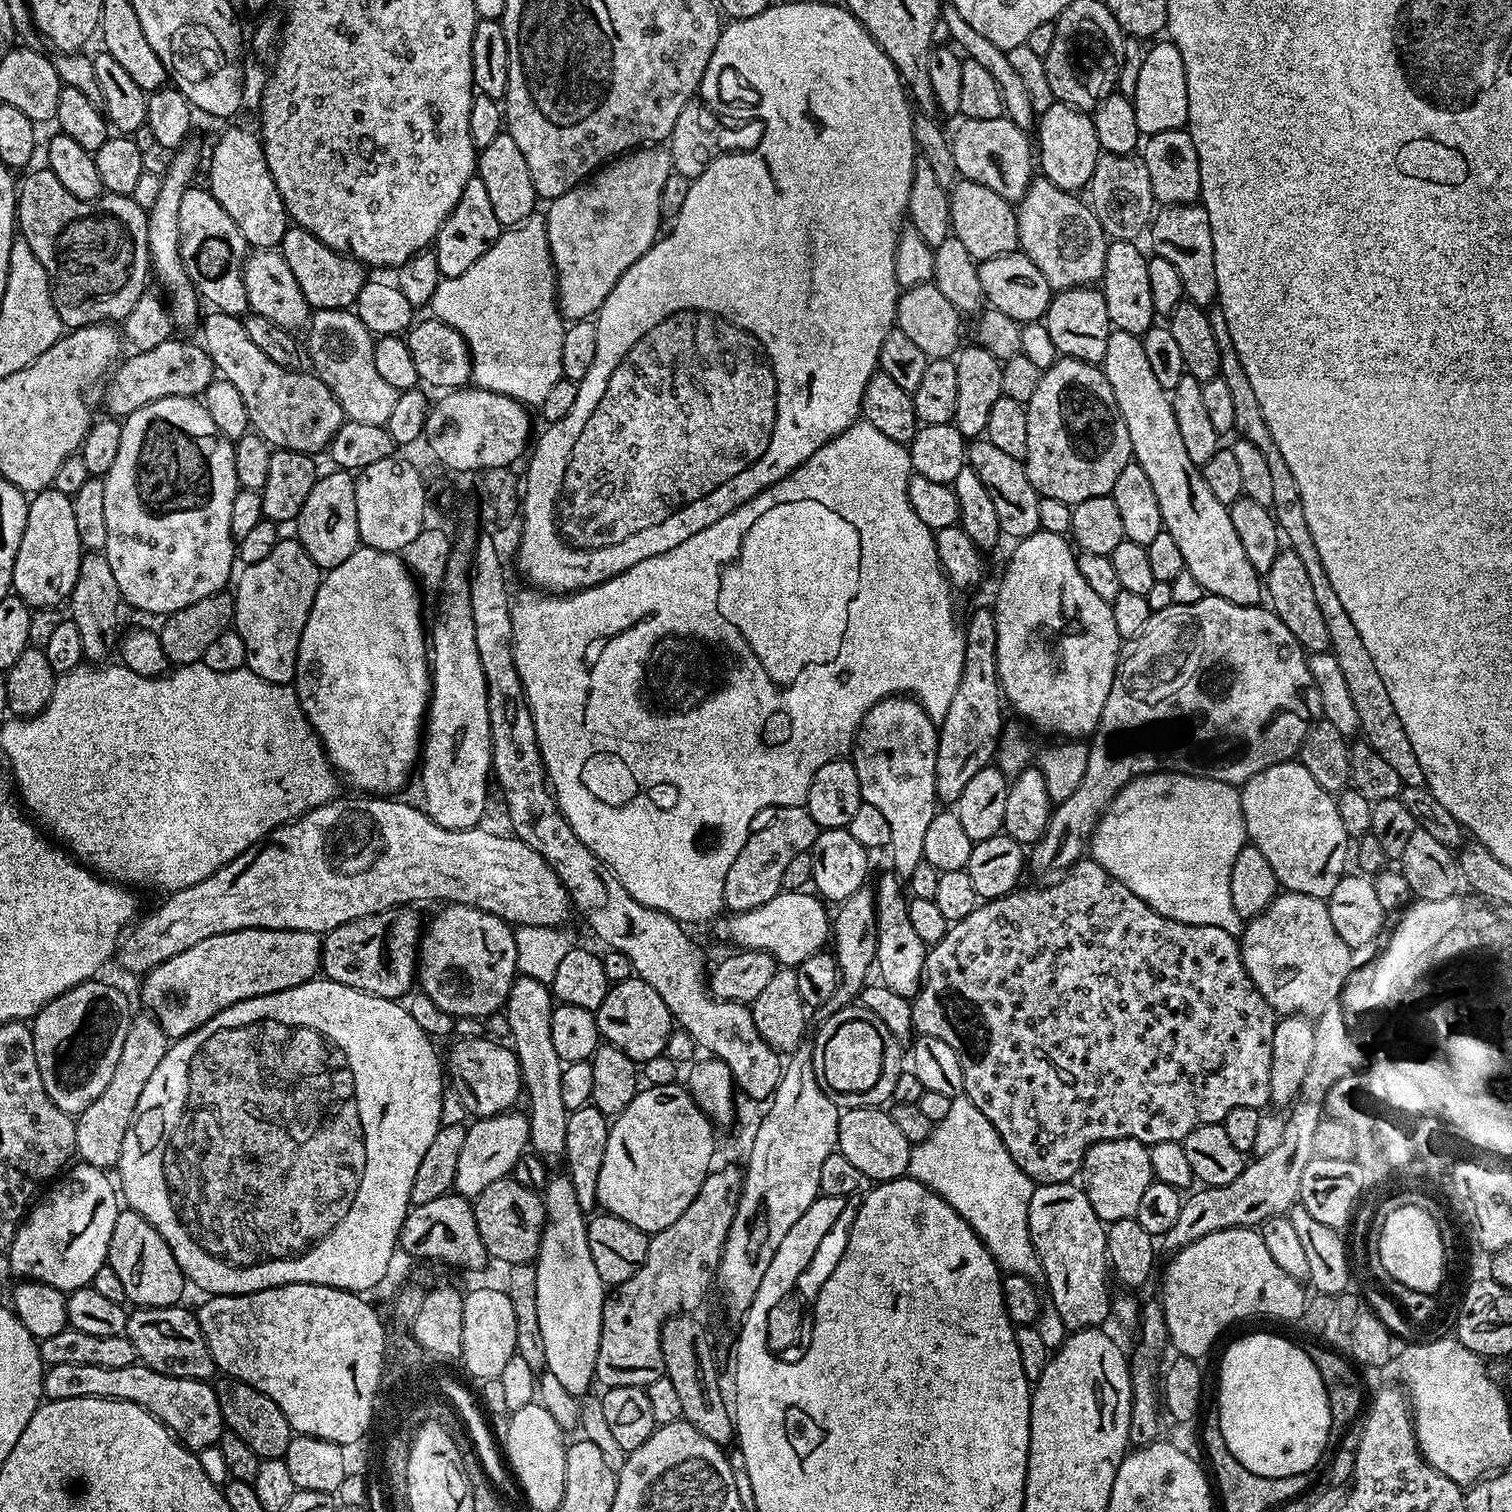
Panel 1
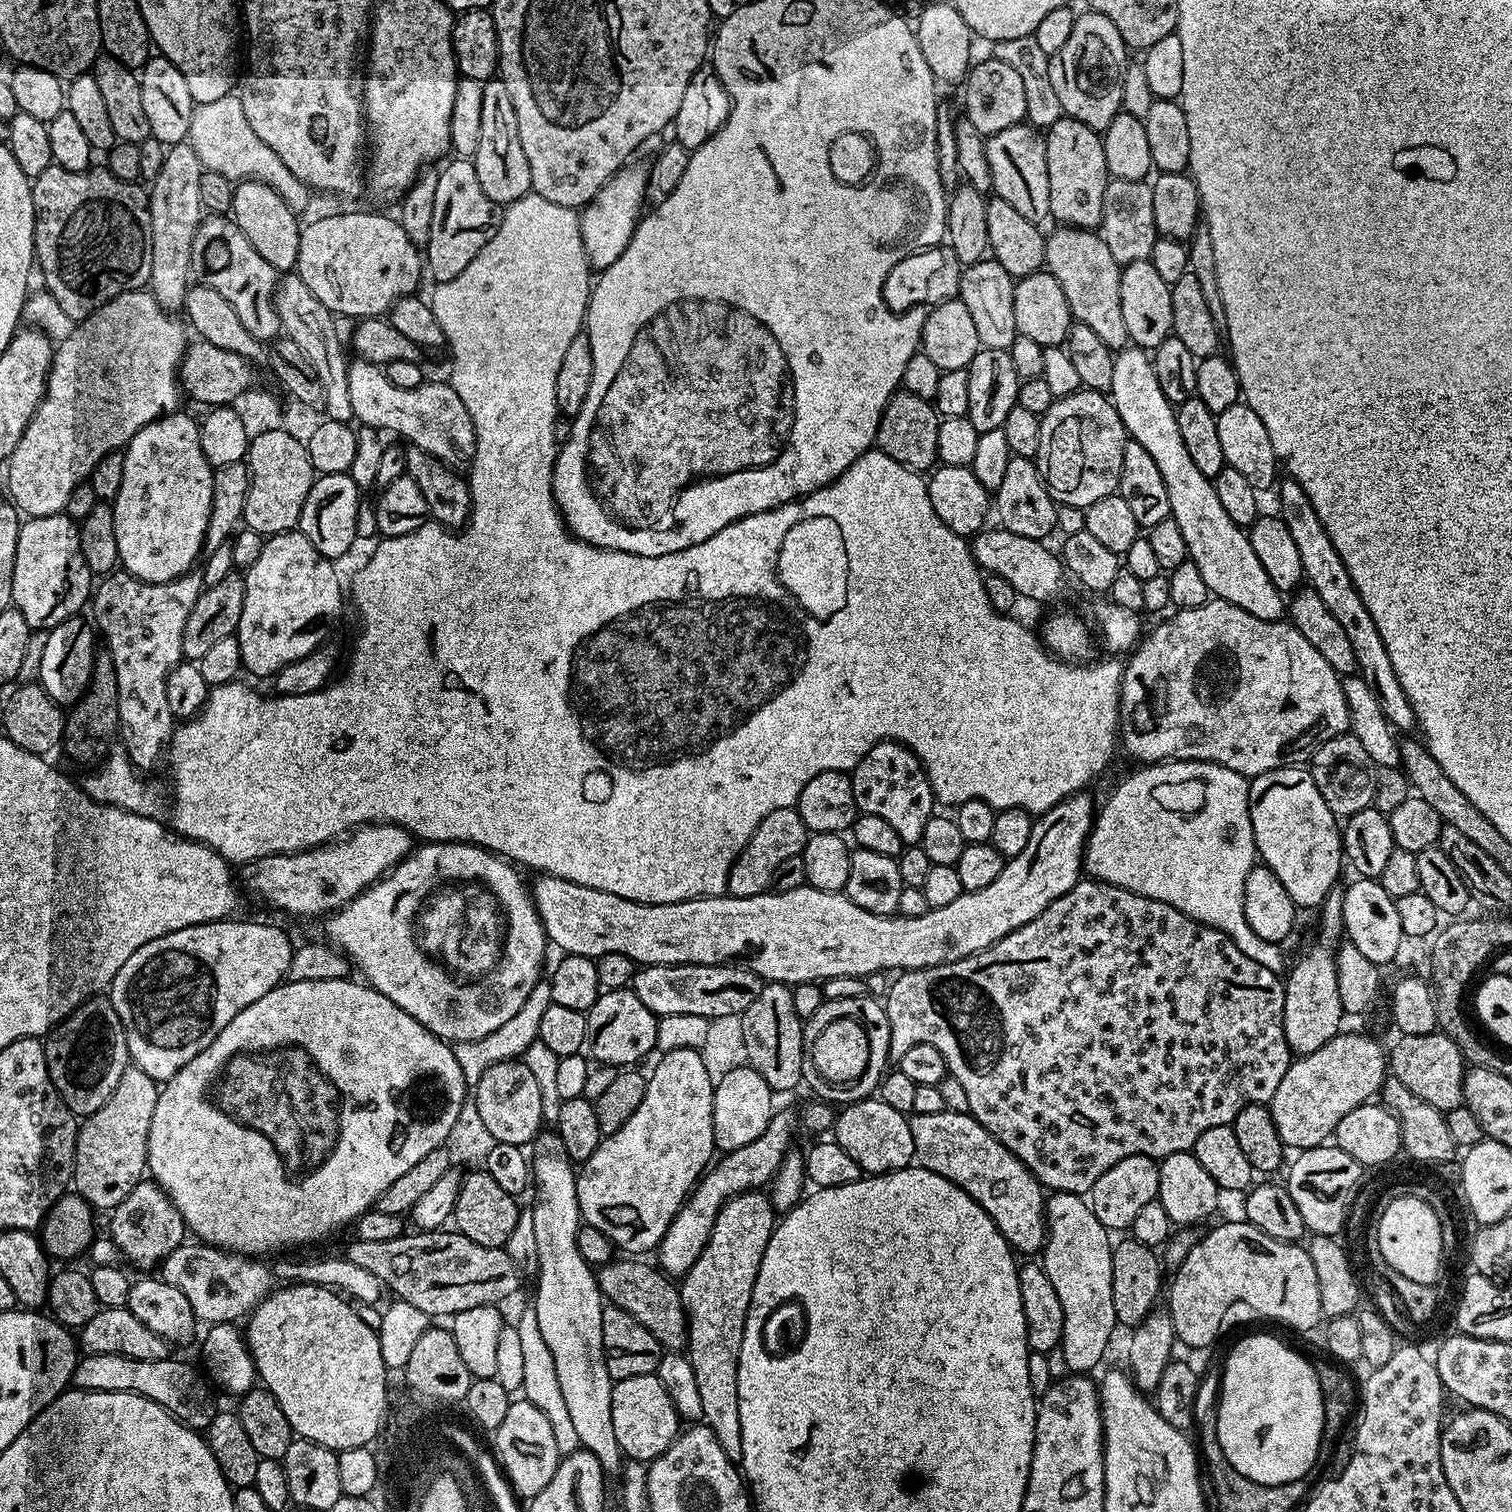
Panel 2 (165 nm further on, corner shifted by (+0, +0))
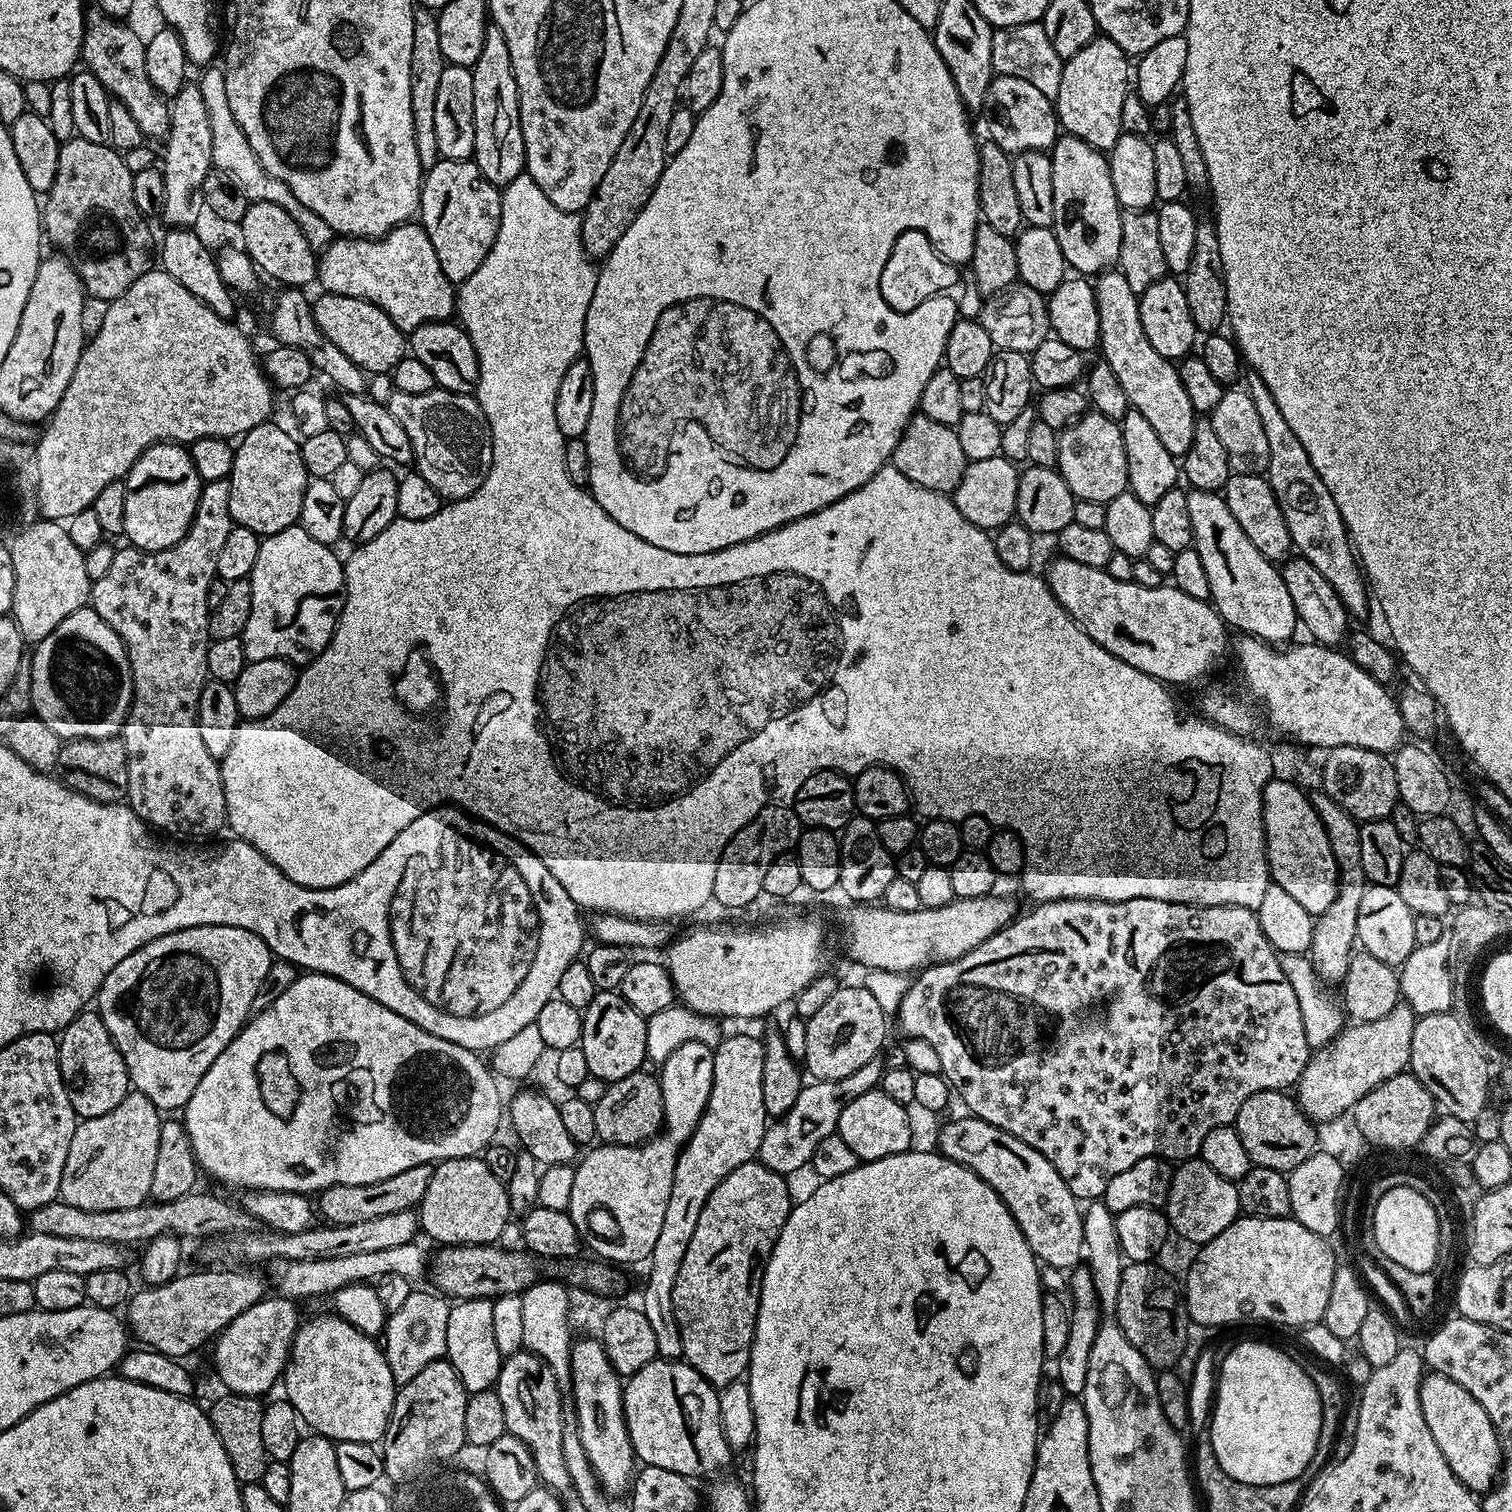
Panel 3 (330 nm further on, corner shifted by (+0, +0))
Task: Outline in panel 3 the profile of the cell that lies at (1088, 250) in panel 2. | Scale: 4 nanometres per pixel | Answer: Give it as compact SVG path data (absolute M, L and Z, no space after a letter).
M1109 270L1095 277L1096 301L1098 302L1098 326L1100 327L1099 355L1114 370L1122 390L1126 390L1129 405L1150 422L1158 433L1162 446L1170 454L1182 458L1194 442L1194 426L1198 419L1189 394L1183 388L1178 367L1173 361L1162 358L1146 338L1142 330L1140 297L1130 290L1130 282L1119 270Z

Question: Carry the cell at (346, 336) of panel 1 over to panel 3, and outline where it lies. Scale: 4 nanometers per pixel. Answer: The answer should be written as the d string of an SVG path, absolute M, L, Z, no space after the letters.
M439 386L426 394L393 391L387 402L390 414L410 434L415 471L419 472L445 501L464 500L482 486L492 463L492 431L475 395L447 392Z

